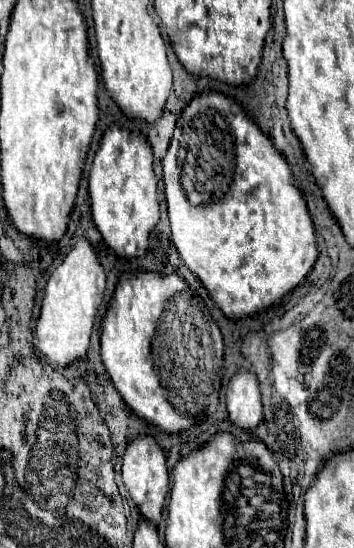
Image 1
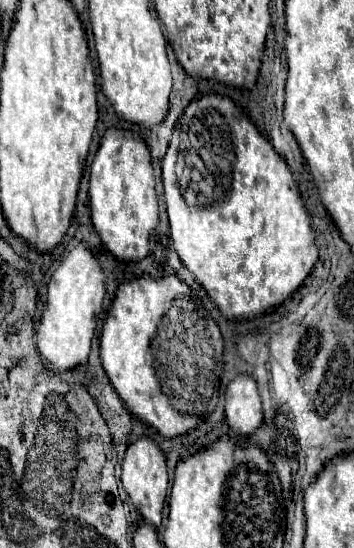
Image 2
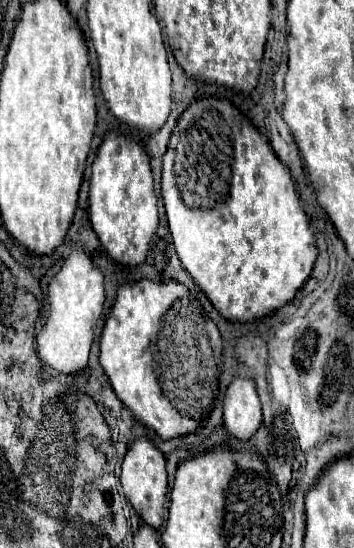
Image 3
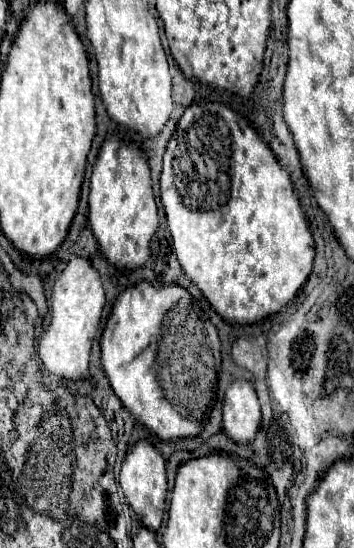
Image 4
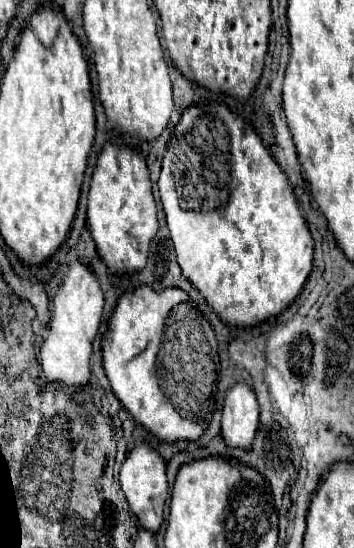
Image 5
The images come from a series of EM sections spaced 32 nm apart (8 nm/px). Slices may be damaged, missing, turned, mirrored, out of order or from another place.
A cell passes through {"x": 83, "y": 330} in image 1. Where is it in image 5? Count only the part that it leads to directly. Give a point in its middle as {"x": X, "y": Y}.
{"x": 65, "y": 354}

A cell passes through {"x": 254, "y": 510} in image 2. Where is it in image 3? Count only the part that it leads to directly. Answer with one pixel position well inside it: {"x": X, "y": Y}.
{"x": 224, "y": 530}

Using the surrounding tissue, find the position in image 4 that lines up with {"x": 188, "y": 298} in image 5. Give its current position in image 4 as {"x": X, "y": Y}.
{"x": 188, "y": 298}

